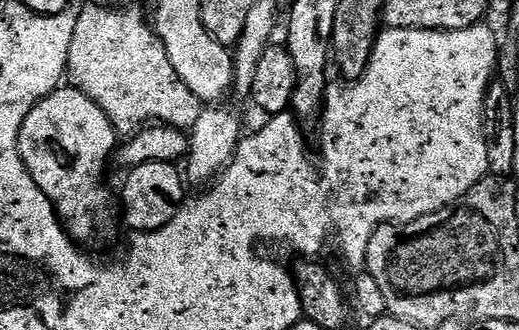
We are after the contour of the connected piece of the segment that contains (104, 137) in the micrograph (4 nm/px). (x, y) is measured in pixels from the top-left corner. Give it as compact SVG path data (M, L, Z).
M62 86L44 97L31 110L20 130L18 149L40 190L54 204L64 227L75 242L90 246L97 236L106 236L113 226L110 192L102 181L106 159L116 152L116 129L112 122L77 88Z

